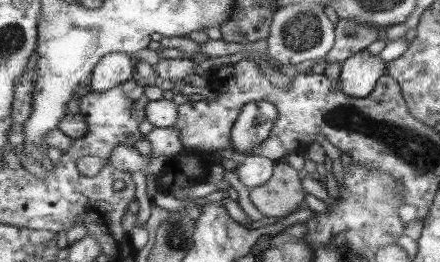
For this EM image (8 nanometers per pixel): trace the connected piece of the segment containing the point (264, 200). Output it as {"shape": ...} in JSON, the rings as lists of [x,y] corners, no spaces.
{"shape":[[[286,160],[279,161],[266,184],[250,189],[250,199],[264,216],[286,217],[305,201],[305,190],[301,184],[302,175]]]}

